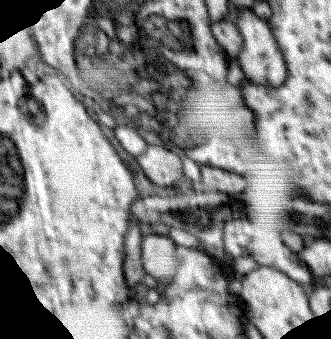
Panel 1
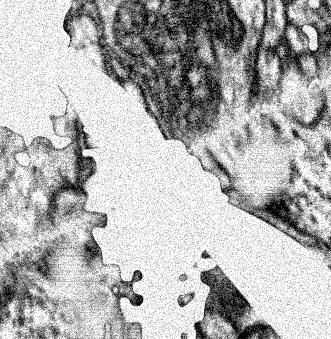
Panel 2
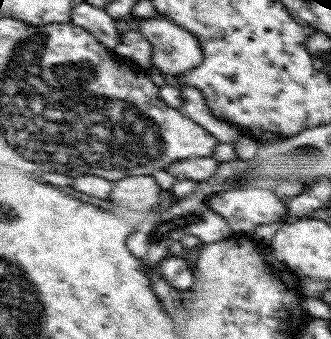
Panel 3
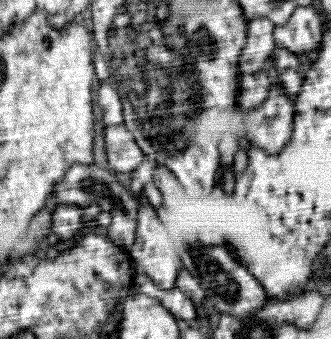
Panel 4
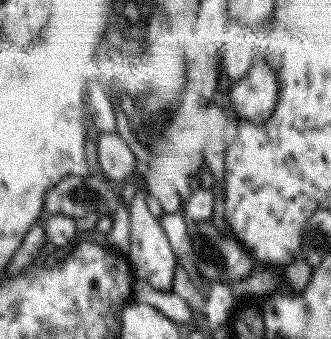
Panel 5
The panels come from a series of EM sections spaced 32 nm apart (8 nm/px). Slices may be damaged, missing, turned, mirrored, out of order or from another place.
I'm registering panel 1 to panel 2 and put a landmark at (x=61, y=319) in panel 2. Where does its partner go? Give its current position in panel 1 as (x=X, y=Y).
(x=179, y=335)

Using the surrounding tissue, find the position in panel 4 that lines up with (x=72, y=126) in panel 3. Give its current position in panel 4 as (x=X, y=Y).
(x=157, y=65)

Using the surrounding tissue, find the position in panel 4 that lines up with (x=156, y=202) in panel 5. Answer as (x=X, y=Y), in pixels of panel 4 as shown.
(x=160, y=194)

